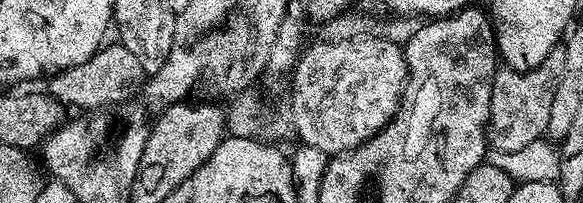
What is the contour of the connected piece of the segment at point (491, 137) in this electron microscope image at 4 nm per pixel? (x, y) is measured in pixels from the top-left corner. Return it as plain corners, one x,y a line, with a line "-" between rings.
543,64
523,72
509,68
497,69
492,80
486,123
486,142
491,149
518,152
518,148
526,148
526,144
541,141
542,135
548,129
554,88
558,88
557,67
550,65

